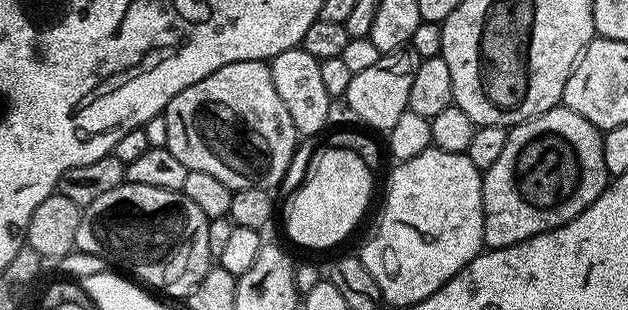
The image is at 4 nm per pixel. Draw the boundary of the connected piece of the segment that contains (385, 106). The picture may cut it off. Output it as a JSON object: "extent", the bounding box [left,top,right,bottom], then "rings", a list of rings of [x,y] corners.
{"extent":[345,46,420,134],"rings":[[[404,46],[398,52],[382,53],[379,60],[373,62],[373,66],[352,75],[345,99],[349,106],[353,106],[360,125],[368,129],[376,128],[371,130],[385,134],[397,123],[401,114],[409,111],[409,90],[413,86],[413,74],[417,74],[420,59],[410,46]]]}

